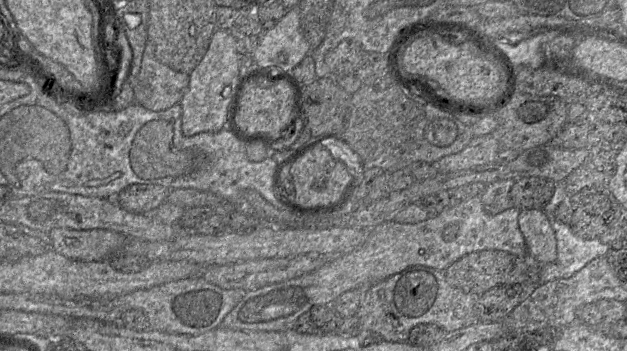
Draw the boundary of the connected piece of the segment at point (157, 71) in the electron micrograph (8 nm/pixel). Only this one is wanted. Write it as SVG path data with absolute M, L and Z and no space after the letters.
M147 30L140 71L133 77L135 102L152 111L165 110L179 103L188 84L189 74L173 70L156 59Z

